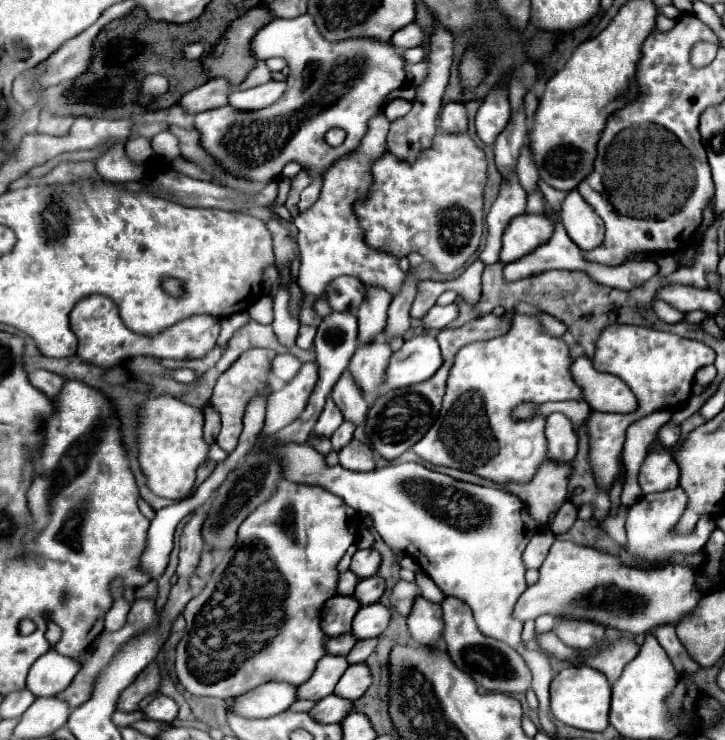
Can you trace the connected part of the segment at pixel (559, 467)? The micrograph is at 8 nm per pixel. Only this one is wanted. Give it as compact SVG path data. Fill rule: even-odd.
M548 457L536 469L536 475L528 485L506 483L504 487L528 503L530 513L540 525L550 525L556 511L562 507L568 493L568 479L572 475L570 463L550 461Z

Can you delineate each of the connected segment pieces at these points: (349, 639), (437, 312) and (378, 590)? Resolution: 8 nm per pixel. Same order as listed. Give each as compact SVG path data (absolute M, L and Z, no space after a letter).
M352 633L348 635L340 635L340 637L334 637L334 639L328 639L326 641L326 649L330 655L348 655L352 645L356 645L356 637Z
M450 303L450 305L434 305L428 311L428 315L422 319L422 323L426 325L426 329L444 329L456 317L458 317L458 305L456 303Z
M372 575L372 577L366 577L358 583L354 597L362 605L370 605L370 603L376 603L382 597L384 589L386 589L386 581L380 575Z

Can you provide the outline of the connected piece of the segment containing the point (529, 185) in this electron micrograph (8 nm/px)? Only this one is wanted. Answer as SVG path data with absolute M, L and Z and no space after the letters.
M528 141L526 145L522 147L522 153L520 153L520 159L518 159L518 179L520 179L520 185L526 189L526 191L534 191L536 189L536 181L538 181L538 173L536 173L536 167L534 167L534 161L532 161L532 151L528 147Z

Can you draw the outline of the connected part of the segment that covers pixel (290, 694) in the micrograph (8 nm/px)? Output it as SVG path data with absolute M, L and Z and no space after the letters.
M264 683L240 697L236 697L236 713L242 717L274 717L286 711L296 701L296 685Z

